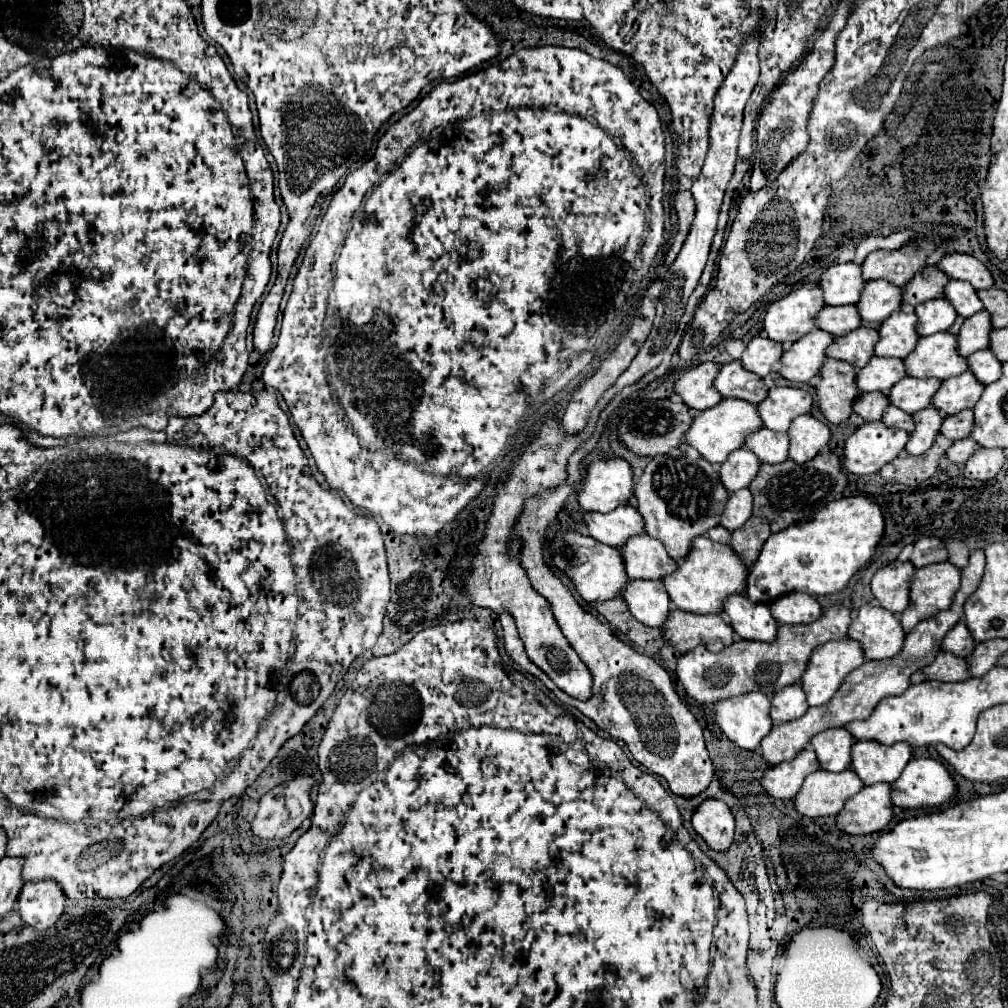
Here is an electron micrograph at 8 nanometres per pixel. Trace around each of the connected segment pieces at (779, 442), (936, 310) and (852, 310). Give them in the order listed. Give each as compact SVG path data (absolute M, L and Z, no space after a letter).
M759 428L745 438L745 448L767 464L779 464L787 460L787 444L787 434L771 432L769 428Z
M943 298L915 306L915 314L919 318L919 322L917 322L919 336L931 336L937 332L945 332L957 318L951 304L947 304L947 300L943 300Z
M825 306L815 314L813 322L819 330L825 330L833 336L845 336L861 326L855 306Z

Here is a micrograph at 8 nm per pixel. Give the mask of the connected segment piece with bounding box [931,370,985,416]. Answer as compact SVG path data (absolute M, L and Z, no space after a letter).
M961 372L955 378L943 380L941 388L935 392L935 396L931 398L933 406L937 410L941 410L943 414L957 414L963 408L973 408L981 396L985 386L979 384L979 380L975 380L975 376L971 376L971 372Z

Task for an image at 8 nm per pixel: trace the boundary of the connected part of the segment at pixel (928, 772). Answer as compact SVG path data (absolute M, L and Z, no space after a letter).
M911 758L903 774L891 784L891 802L899 808L941 808L957 786L939 760Z

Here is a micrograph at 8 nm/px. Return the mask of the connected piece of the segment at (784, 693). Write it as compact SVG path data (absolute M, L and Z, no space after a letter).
M799 684L781 688L771 698L771 718L775 724L797 720L807 712L807 708L809 706L805 700L805 692L799 688Z

